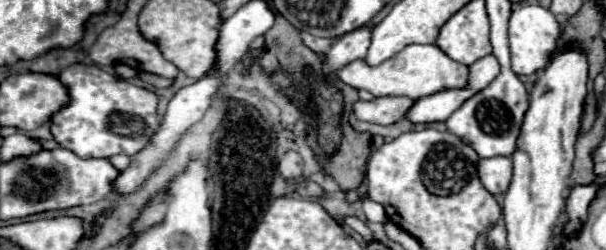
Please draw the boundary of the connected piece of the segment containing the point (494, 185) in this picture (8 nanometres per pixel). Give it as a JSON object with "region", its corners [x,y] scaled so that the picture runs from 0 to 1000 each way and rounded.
{"region":[[[802,632],[789,648],[792,728],[809,776],[835,768],[845,720],[845,648],[842,632]]]}

